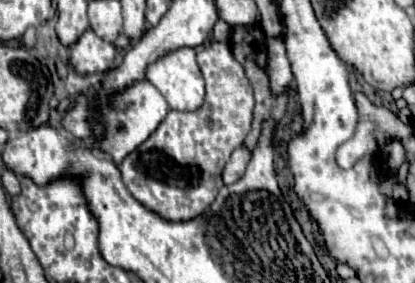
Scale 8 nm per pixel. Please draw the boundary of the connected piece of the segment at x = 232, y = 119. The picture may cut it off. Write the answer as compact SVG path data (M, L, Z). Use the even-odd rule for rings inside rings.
M210 42L206 48L200 48L196 52L196 62L206 80L204 104L192 112L170 110L168 116L162 120L162 124L156 128L156 132L120 164L122 180L132 192L132 196L152 212L160 214L162 218L176 222L200 216L214 202L222 186L222 170L230 154L242 146L246 134L250 132L252 110L254 110L252 86L244 74L244 68L234 60L228 44Z

